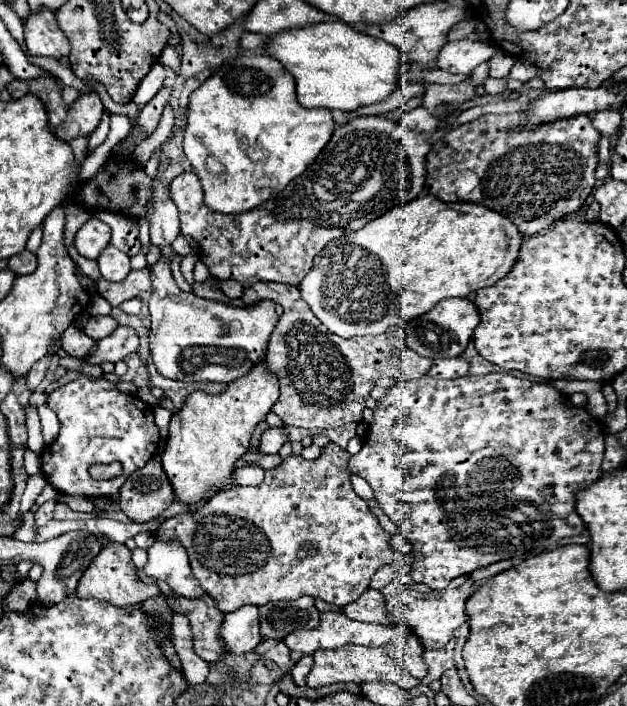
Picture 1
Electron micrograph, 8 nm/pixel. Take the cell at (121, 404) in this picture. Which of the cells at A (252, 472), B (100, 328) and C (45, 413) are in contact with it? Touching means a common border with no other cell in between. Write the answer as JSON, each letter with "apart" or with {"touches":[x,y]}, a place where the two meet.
{"A":"apart","B":"apart","C":{"touches":[58,420]}}

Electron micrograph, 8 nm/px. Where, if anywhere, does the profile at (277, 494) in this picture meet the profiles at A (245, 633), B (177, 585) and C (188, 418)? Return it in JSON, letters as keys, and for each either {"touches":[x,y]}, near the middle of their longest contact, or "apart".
{"A":{"touches":[240,607]},"B":{"touches":[188,559]},"C":{"touches":[223,488]}}

